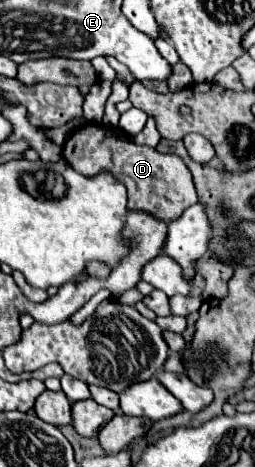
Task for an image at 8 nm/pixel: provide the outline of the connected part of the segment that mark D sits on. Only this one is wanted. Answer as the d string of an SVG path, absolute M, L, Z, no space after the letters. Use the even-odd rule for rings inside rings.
M88 124L82 130L74 130L70 140L64 144L62 148L62 158L82 176L96 176L100 172L108 172L112 174L116 180L120 180L126 190L128 190L128 210L142 210L162 222L172 222L176 220L186 208L190 208L192 204L198 202L198 194L192 182L192 174L188 170L188 166L174 154L158 154L154 148L150 146L138 146L134 144L126 134L122 134L116 128L106 128L106 126L98 126L98 124Z

